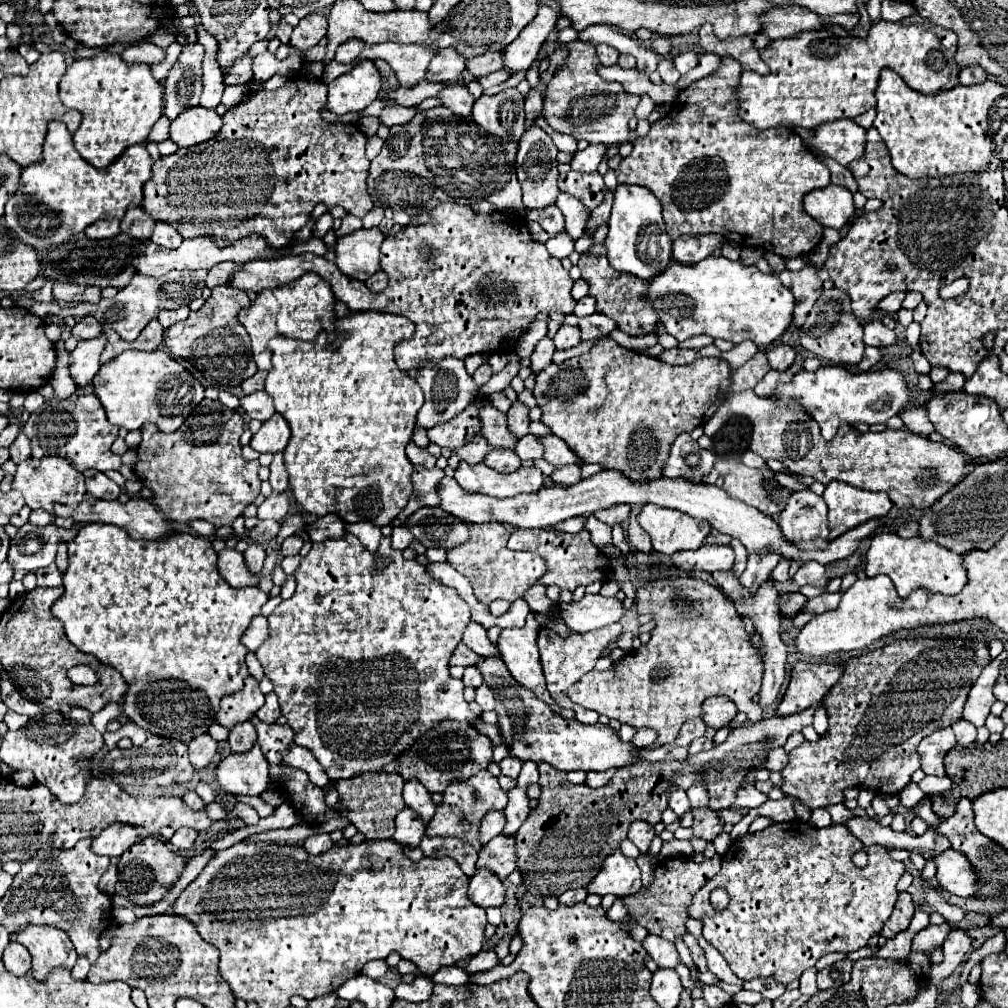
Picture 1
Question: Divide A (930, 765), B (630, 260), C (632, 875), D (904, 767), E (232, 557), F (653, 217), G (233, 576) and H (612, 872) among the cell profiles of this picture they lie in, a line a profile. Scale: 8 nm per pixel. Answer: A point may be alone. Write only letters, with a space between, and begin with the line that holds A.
A
B F
C H
D
E G

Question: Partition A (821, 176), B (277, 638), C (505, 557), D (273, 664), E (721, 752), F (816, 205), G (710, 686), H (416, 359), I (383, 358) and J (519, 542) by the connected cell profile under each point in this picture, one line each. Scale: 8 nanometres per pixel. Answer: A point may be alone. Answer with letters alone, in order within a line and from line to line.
A
B D
C
E
F
G
H
I
J

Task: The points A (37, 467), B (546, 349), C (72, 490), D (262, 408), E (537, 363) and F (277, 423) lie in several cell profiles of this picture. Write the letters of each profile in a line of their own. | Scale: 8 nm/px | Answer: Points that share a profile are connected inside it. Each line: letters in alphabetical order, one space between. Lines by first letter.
A C
B E
D
F

